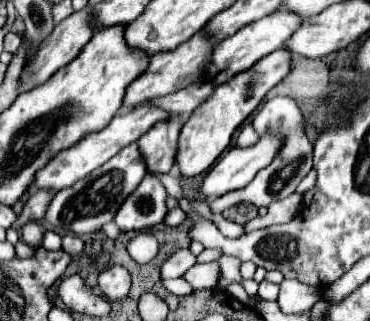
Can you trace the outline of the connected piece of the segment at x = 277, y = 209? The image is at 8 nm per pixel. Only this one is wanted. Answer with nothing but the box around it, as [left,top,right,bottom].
[244,194,302,232]

